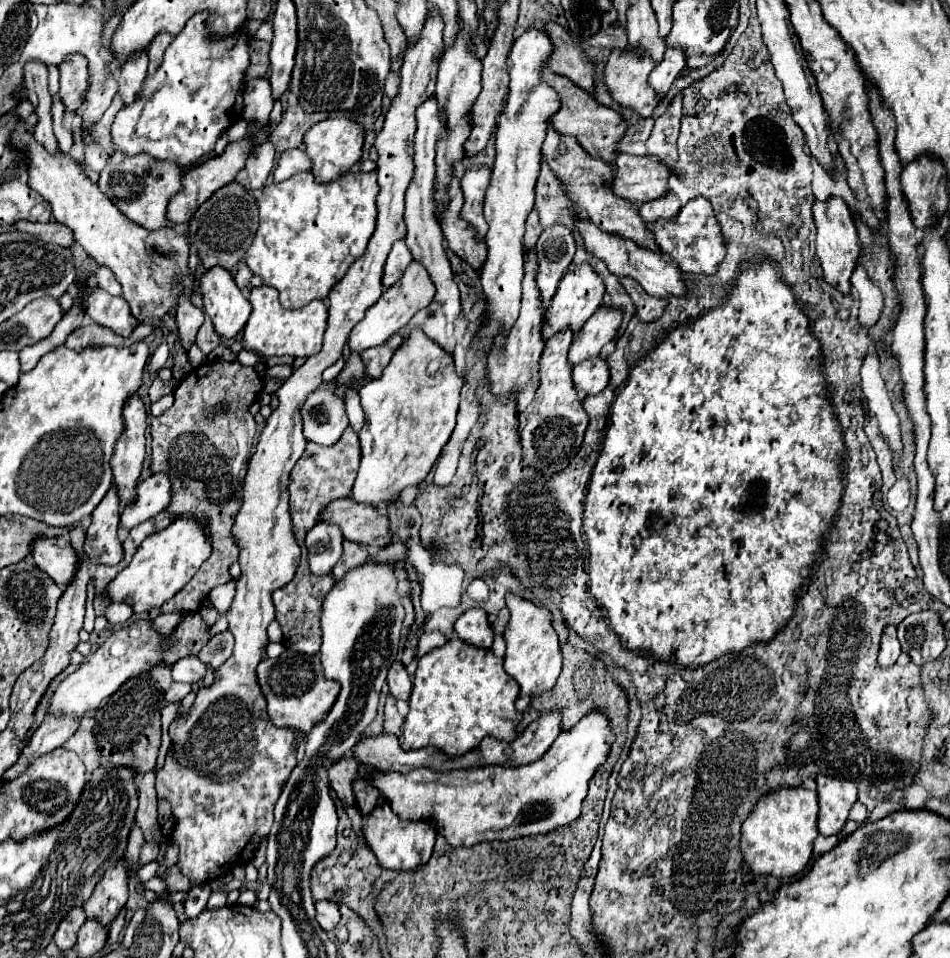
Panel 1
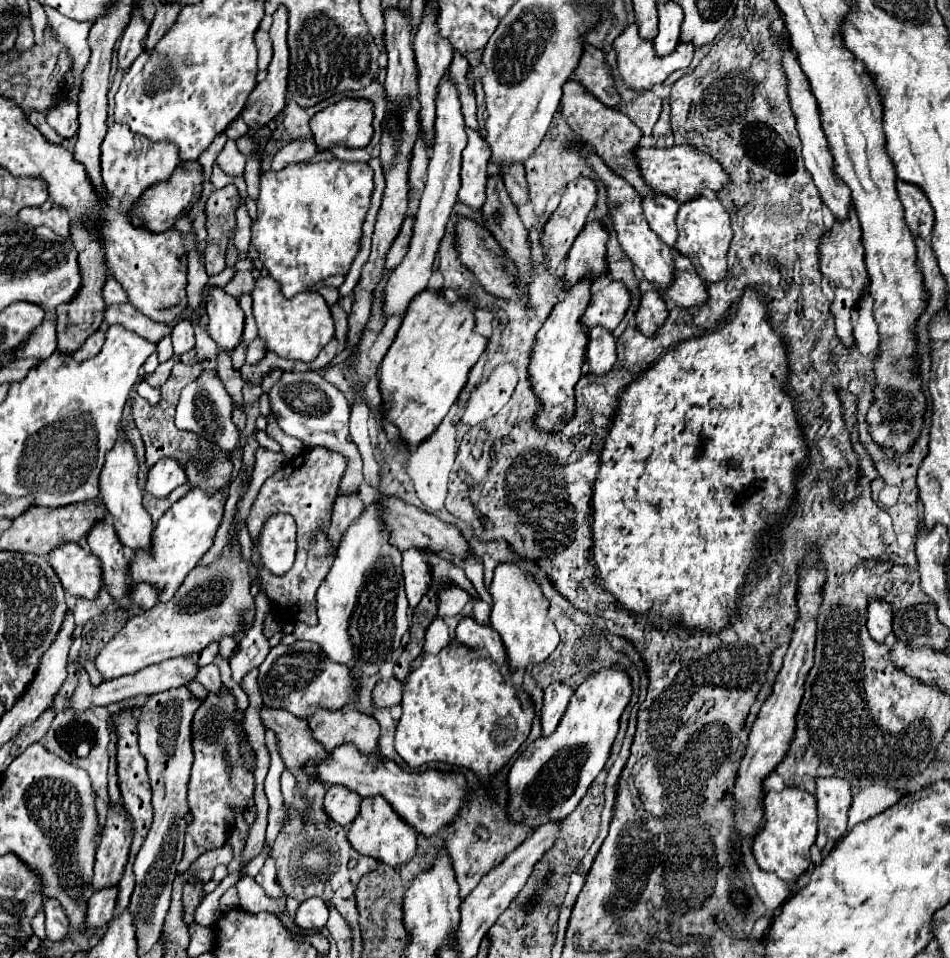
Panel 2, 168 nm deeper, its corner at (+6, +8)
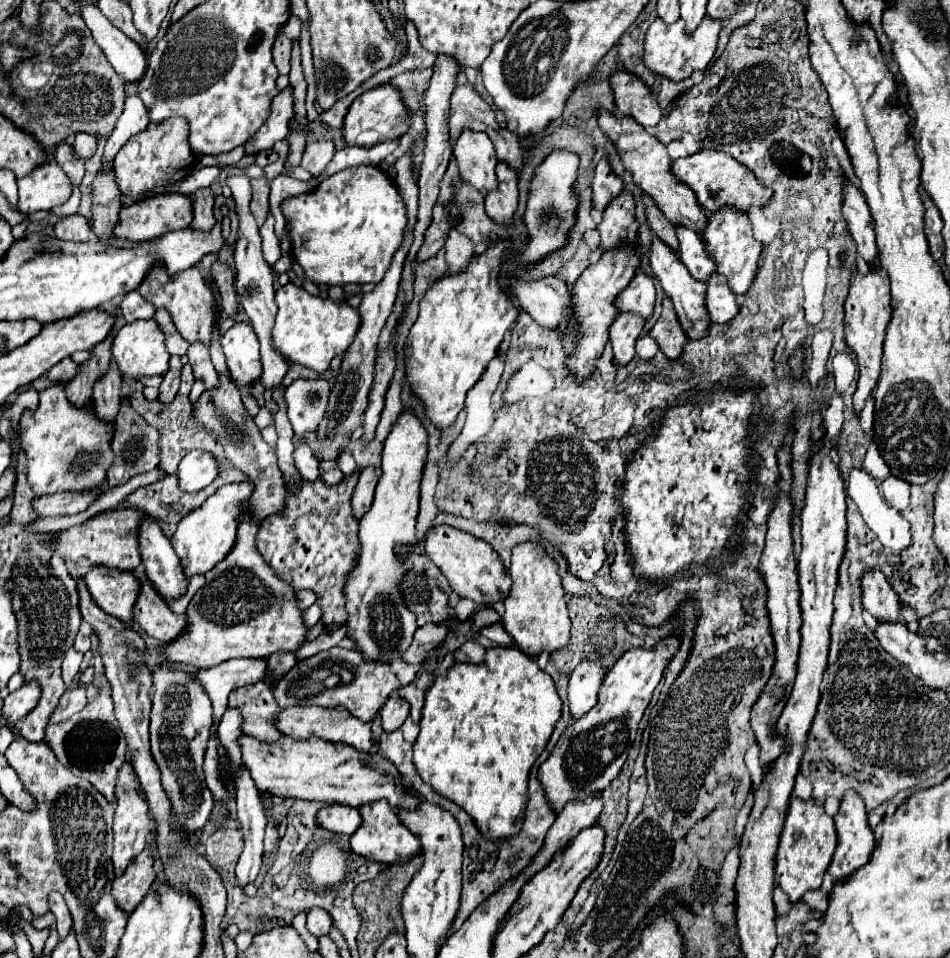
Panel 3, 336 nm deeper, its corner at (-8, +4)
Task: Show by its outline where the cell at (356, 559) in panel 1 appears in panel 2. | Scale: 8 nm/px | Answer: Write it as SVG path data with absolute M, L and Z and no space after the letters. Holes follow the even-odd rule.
M343 492L337 494L337 498L333 502L331 526L327 530L327 536L335 544L335 548L339 546L339 540L341 540L343 532L347 530L347 526L361 514L363 508L365 508L365 504L361 502L359 494L343 494Z

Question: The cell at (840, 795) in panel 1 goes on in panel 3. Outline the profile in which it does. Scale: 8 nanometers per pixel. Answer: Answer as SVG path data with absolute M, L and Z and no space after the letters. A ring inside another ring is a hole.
M847 790L843 794L839 812L835 814L835 828L837 828L837 848L835 848L833 860L829 864L829 872L835 880L843 880L843 878L851 876L859 866L867 864L867 860L871 856L871 850L875 846L873 830L867 824L867 812L865 812L863 798L855 790Z

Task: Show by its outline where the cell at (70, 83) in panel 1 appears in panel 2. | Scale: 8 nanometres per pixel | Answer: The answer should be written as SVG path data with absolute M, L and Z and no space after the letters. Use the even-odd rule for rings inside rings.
M69 98L65 102L61 102L61 106L51 108L45 116L49 126L61 136L61 138L73 138L79 130L79 122L77 122L77 104L71 102Z

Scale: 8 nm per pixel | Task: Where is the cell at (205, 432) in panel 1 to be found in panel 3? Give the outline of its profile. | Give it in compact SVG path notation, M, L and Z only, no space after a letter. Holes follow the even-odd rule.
M189 364L183 366L183 374L181 374L181 388L175 396L175 400L171 404L163 404L163 402L149 402L141 390L135 390L131 392L131 406L145 418L147 424L151 424L157 432L159 432L159 452L161 452L161 462L159 462L159 468L165 470L167 474L173 474L177 470L177 464L179 460L183 458L183 454L187 454L189 450L205 450L209 452L211 456L215 456L217 464L225 464L227 458L223 454L223 448L219 446L219 442L215 442L215 436L207 434L205 430L201 428L195 428L193 422L191 422L191 402L189 402L189 392L191 392L191 386L195 382L195 376L193 376L193 370Z

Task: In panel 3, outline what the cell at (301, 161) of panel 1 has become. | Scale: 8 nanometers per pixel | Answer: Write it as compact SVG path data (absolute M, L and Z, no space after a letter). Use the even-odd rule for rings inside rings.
M331 140L313 142L303 152L301 168L309 170L313 176L319 176L323 172L323 168L327 166L327 162L333 158L333 152L335 152L335 144Z

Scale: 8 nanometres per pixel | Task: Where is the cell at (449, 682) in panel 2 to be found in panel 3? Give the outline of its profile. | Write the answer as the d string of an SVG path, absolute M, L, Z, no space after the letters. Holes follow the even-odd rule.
M493 646L485 650L485 664L455 662L447 676L437 676L425 694L421 732L413 744L413 762L423 782L465 808L485 838L509 838L521 830L527 806L527 774L561 716L561 700L553 680L527 654L521 654L517 646Z

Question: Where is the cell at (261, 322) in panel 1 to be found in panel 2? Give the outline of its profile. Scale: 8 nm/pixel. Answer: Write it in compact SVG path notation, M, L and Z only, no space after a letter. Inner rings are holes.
M261 276L253 290L253 314L259 336L267 340L267 350L281 358L313 362L321 348L335 336L333 318L327 302L319 292L301 292L293 298L281 294L281 286L271 276Z

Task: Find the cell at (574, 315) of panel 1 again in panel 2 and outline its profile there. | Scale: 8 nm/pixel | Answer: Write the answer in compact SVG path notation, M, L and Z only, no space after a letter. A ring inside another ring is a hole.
M599 220L587 222L583 232L575 238L567 262L565 262L565 288L571 288L579 278L593 276L597 278L601 272L605 272L605 244L607 244L609 232Z

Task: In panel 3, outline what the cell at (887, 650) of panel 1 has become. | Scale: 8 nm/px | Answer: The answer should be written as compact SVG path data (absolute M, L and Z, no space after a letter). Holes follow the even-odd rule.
M873 570L861 578L863 588L863 606L871 612L877 620L883 622L897 622L901 616L901 602L897 594L887 584L883 572Z

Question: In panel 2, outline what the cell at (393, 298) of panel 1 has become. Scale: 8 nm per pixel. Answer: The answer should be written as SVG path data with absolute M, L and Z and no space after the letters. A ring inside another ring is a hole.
M445 76L443 82L439 84L439 94L437 94L437 122L435 122L435 140L431 148L431 158L429 158L429 170L427 170L427 182L425 190L421 194L421 206L415 216L415 228L413 228L413 238L409 252L405 254L403 262L391 272L391 278L385 288L385 316L393 314L403 314L409 302L427 288L427 282L433 274L433 260L439 248L439 242L445 234L449 216L453 212L453 206L457 202L457 190L461 186L459 180L459 170L461 170L461 152L467 146L467 134L465 134L465 124L463 124L463 114L461 114L461 102L455 84Z

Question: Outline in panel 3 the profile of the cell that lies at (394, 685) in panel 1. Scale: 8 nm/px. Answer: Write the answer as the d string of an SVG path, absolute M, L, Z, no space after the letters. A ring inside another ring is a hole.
M391 696L385 704L383 704L383 708L379 710L379 716L381 716L381 720L383 720L383 730L387 730L387 732L393 732L393 730L397 730L403 722L405 722L405 718L409 716L409 702L405 700L405 698L401 698L401 696Z

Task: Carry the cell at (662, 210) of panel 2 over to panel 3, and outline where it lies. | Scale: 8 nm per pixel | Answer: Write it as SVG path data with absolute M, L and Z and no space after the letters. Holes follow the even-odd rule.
M675 226L675 232L679 238L681 262L687 266L687 270L691 272L691 276L695 280L703 282L703 278L707 278L707 274L715 272L715 262L711 262L711 258L705 254L701 236L685 226Z

